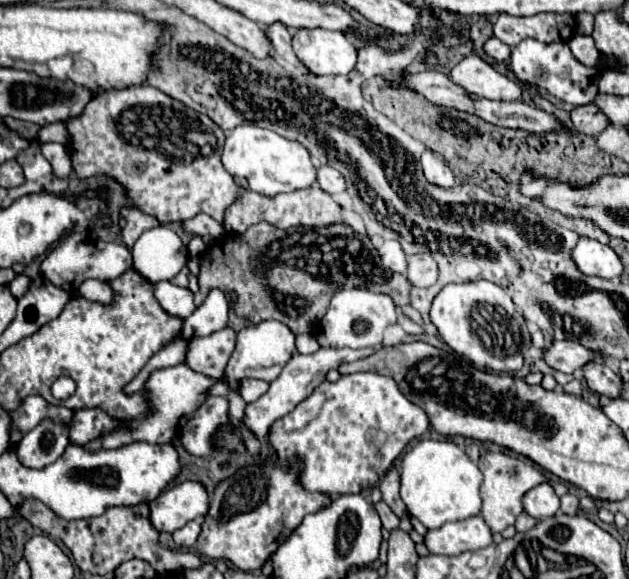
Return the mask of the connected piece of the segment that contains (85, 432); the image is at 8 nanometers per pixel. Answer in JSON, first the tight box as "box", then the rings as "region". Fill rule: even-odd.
{"box":[70,408,120,446],"region":[[[84,408],[76,410],[70,422],[70,442],[84,446],[88,440],[98,438],[110,430],[120,426],[116,418],[110,418],[104,410],[100,408]]]}

